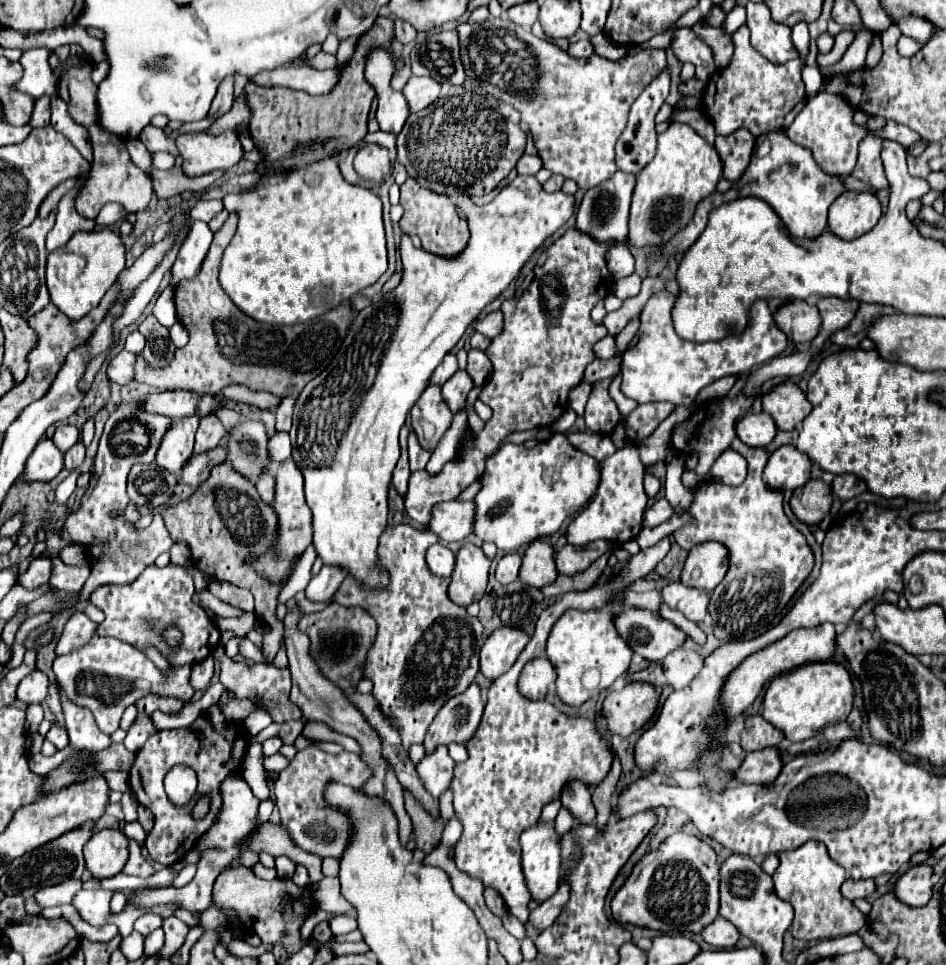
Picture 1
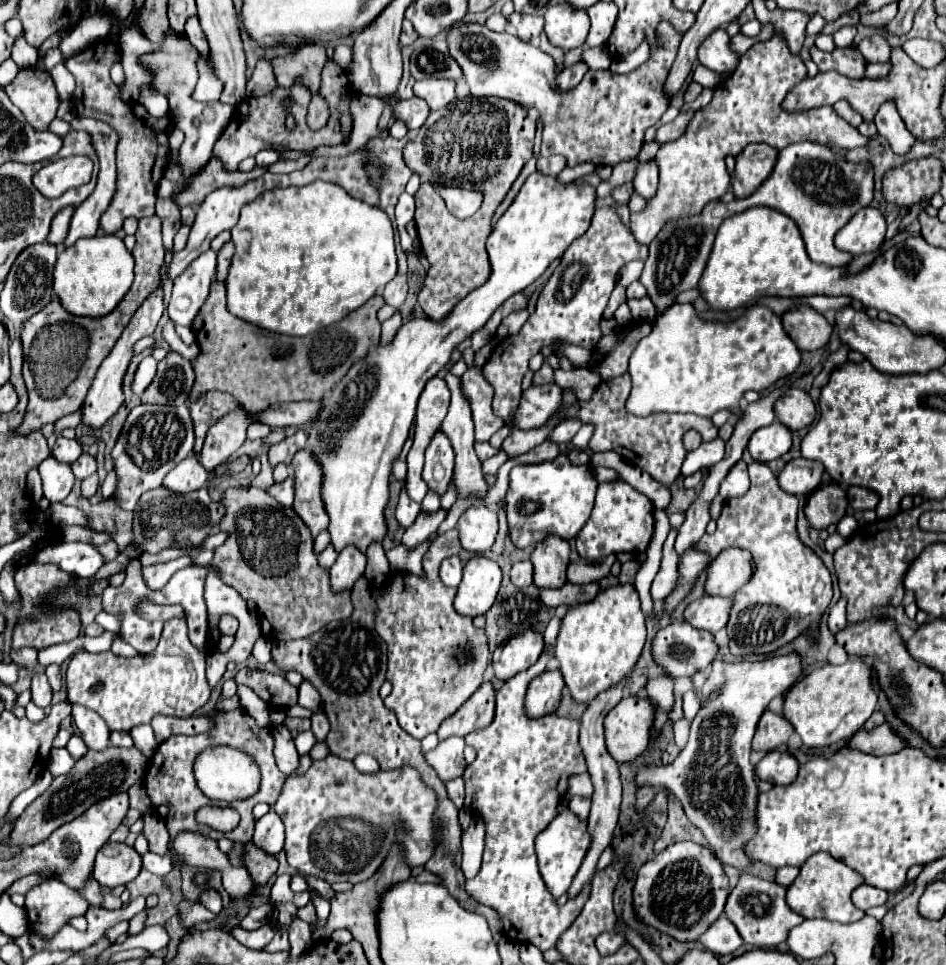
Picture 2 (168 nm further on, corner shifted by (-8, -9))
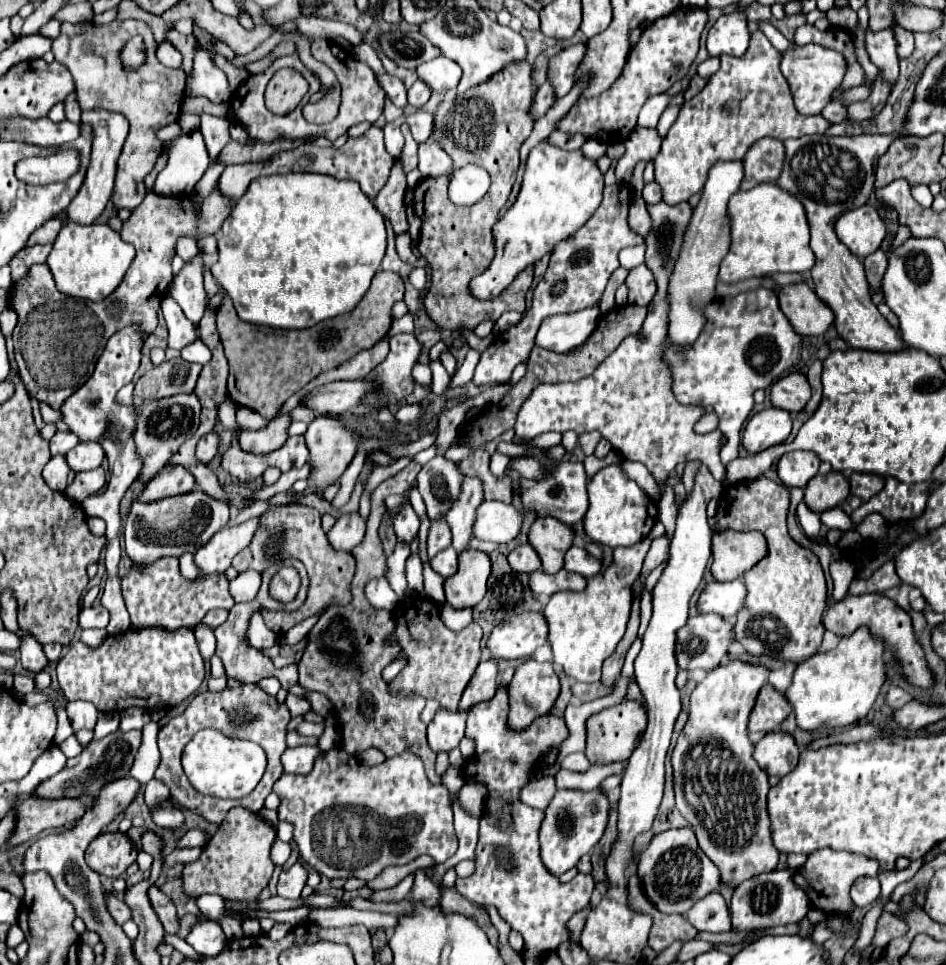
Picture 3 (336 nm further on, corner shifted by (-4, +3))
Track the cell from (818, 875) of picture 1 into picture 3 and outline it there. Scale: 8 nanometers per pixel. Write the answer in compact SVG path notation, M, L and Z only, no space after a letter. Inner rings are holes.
M815 850L815 854L809 854L807 862L805 862L805 870L815 874L813 880L807 880L807 876L803 876L801 872L795 874L795 884L805 888L809 894L809 900L813 904L813 908L819 908L827 914L831 912L847 912L853 910L853 902L849 900L849 888L851 884L859 878L859 876L877 876L879 872L879 862L865 858L861 854L851 854L851 852L835 852L835 850Z

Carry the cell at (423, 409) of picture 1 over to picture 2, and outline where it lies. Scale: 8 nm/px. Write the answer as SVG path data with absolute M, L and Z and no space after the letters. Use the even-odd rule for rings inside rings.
M437 430L425 450L423 478L427 480L427 486L443 494L453 476L453 466L455 466L455 452L451 440L441 430Z

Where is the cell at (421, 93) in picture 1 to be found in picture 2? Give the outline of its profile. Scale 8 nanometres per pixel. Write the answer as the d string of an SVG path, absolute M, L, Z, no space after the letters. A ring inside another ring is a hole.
M425 78L425 80L415 82L413 92L415 96L427 102L431 112L435 112L455 100L455 82L441 80L441 78Z

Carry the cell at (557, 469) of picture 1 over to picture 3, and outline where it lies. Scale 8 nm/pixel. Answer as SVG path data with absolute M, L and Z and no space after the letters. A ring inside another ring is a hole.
M565 460L561 464L555 464L551 468L547 468L551 472L549 478L541 480L541 482L533 482L533 480L525 480L521 478L521 500L523 506L537 512L537 516L553 516L559 518L561 522L573 526L575 522L583 520L587 508L589 508L589 498L587 498L587 476L583 470L581 462L571 462Z

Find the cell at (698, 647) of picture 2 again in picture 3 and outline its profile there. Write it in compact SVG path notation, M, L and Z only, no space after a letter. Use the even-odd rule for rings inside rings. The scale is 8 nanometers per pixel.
M697 614L679 630L677 662L683 670L717 668L733 642L733 624L719 614Z

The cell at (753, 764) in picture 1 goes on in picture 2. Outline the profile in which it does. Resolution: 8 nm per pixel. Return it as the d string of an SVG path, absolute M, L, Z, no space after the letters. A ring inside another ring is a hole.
M771 750L757 764L755 774L759 776L759 780L767 780L767 782L771 782L775 786L777 784L787 786L797 778L797 770L799 770L799 764L791 754Z

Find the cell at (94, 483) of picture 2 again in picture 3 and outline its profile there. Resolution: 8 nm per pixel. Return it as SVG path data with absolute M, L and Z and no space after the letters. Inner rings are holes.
M103 468L77 474L75 480L65 488L65 496L73 498L77 502L83 502L87 496L93 496L93 494L101 492L105 482L107 482L107 476L105 476Z

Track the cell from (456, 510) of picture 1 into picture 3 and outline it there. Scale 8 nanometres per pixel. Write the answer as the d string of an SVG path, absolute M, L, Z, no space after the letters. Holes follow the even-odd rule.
M483 502L477 510L475 536L497 544L507 544L517 538L523 524L523 514L505 502Z

